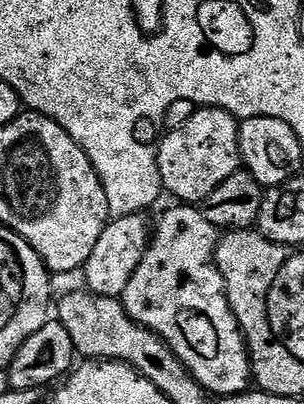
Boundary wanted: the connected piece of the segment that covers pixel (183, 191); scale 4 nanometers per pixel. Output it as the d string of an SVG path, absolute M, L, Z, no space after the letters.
M200 107L175 131L166 131L158 144L158 172L162 186L186 205L201 204L232 173L240 170L239 120L219 107Z

